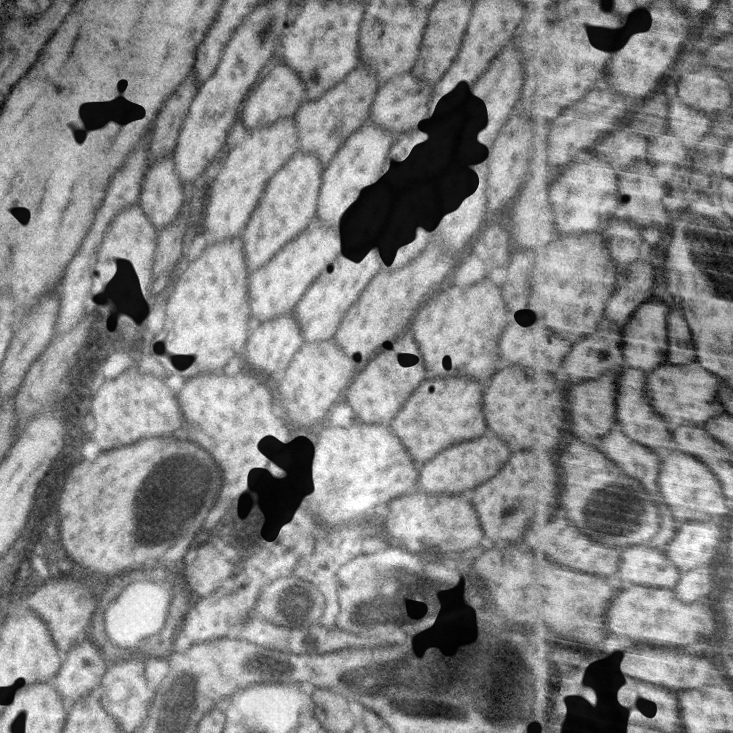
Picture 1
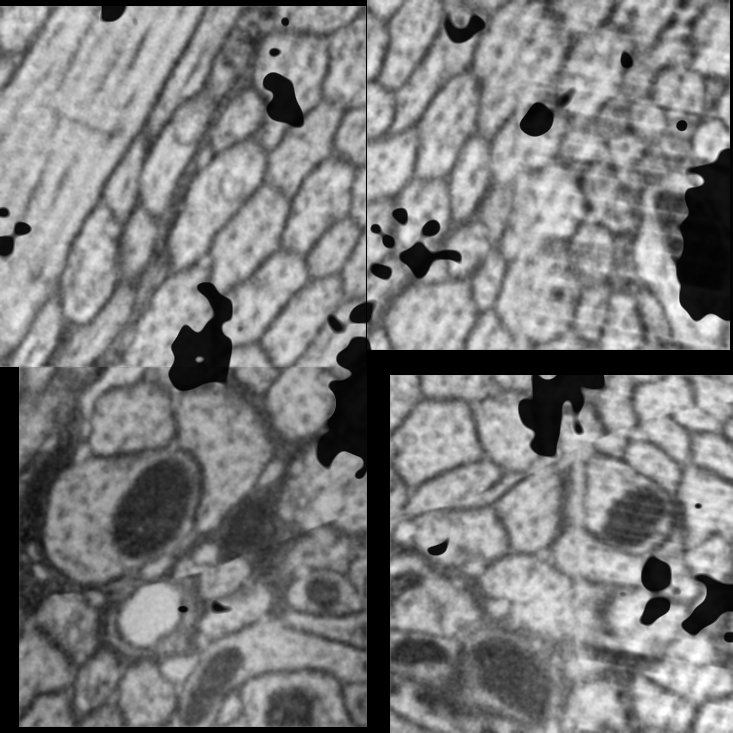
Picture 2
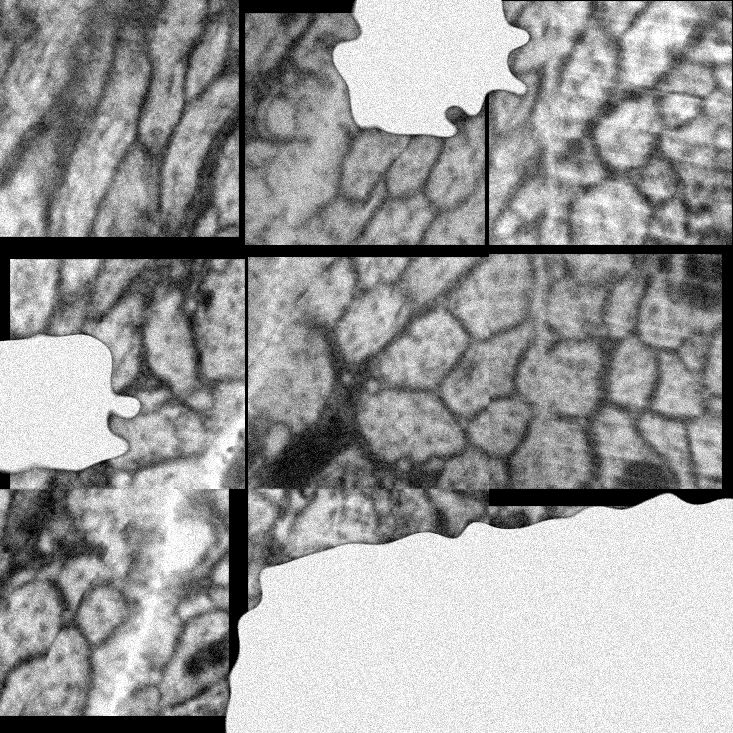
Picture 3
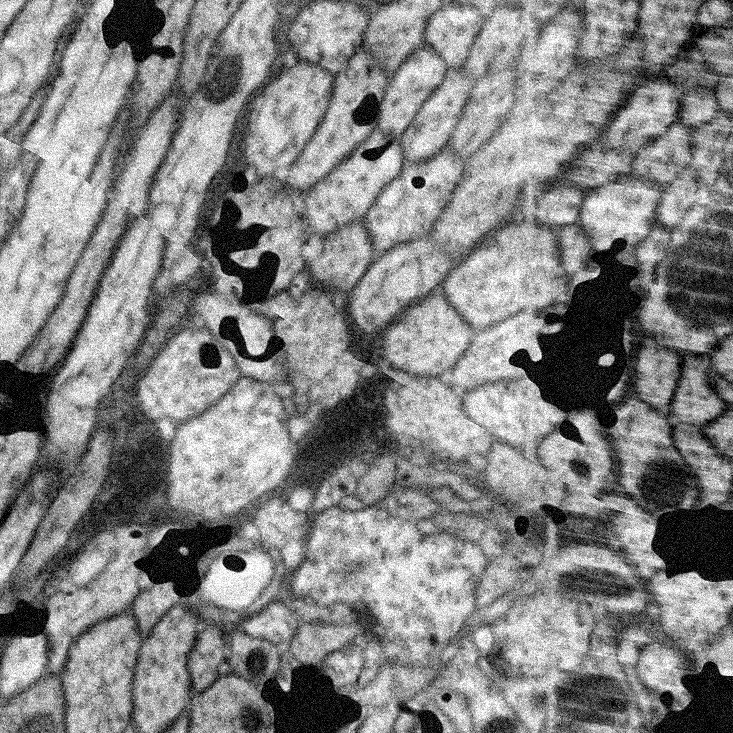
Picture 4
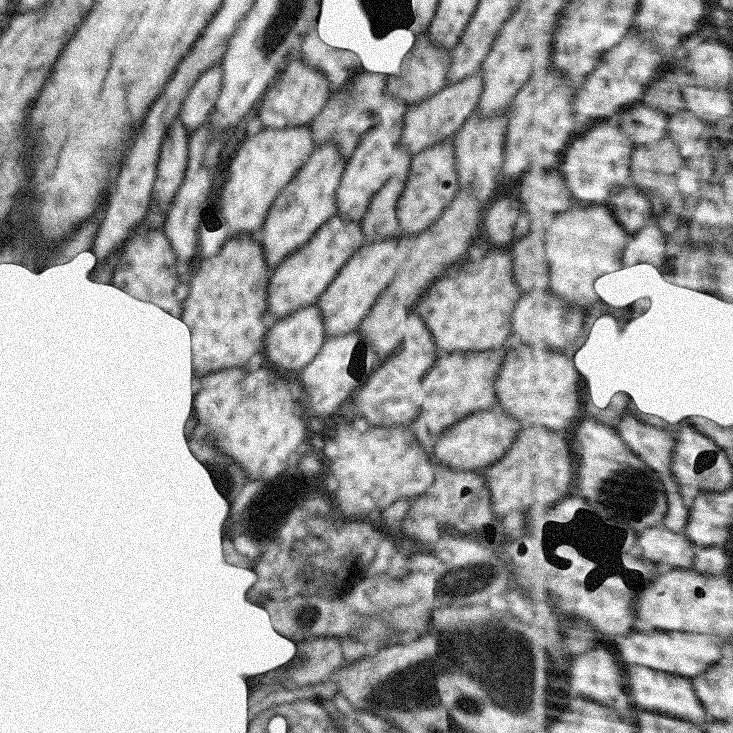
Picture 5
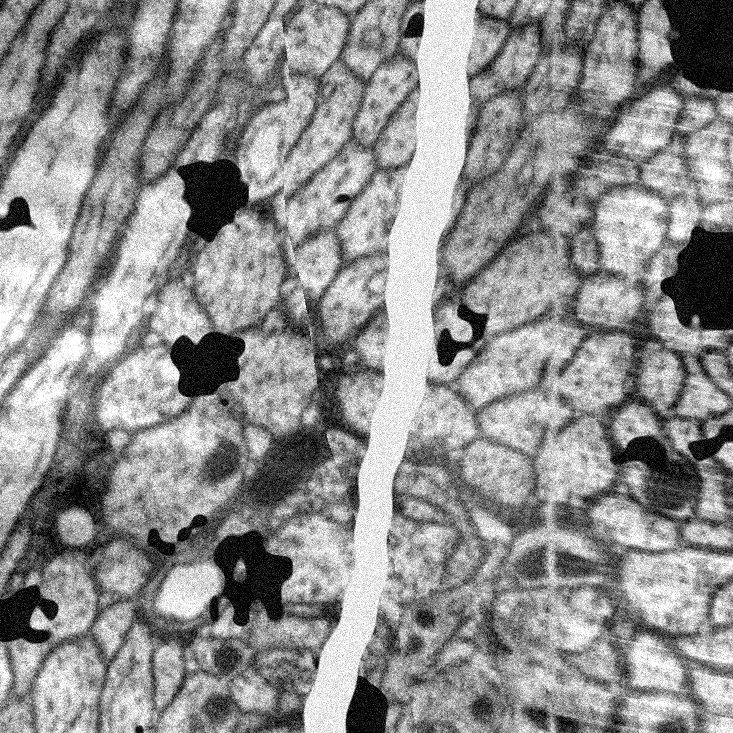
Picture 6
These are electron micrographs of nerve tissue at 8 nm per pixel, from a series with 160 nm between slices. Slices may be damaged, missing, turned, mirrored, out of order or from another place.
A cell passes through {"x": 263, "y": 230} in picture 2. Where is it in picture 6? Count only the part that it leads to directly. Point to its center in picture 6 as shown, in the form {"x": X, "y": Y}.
{"x": 340, "y": 96}

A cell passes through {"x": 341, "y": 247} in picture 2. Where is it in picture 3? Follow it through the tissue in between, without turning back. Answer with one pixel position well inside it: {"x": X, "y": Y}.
{"x": 408, "y": 173}

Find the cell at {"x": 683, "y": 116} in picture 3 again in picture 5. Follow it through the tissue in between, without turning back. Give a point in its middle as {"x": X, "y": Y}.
{"x": 646, "y": 126}

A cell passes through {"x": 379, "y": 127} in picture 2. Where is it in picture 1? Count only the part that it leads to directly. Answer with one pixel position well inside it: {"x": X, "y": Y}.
{"x": 402, "y": 106}

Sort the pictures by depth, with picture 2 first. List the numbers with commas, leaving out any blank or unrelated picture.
2, 1, 5, 3, 6, 4

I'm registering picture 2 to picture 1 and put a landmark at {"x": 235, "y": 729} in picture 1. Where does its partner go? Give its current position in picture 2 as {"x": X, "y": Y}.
{"x": 268, "y": 719}

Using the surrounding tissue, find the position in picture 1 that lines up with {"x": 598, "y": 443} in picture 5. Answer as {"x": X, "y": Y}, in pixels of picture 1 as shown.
{"x": 600, "y": 456}

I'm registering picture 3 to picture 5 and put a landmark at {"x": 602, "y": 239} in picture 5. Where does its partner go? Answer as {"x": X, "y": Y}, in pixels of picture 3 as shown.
{"x": 615, "y": 227}

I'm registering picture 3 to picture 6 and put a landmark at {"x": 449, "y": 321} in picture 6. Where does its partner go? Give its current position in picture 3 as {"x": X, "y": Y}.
{"x": 445, "y": 318}

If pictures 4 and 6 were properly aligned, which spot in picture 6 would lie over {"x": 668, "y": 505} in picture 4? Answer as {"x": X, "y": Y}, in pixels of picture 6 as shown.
{"x": 688, "y": 499}

